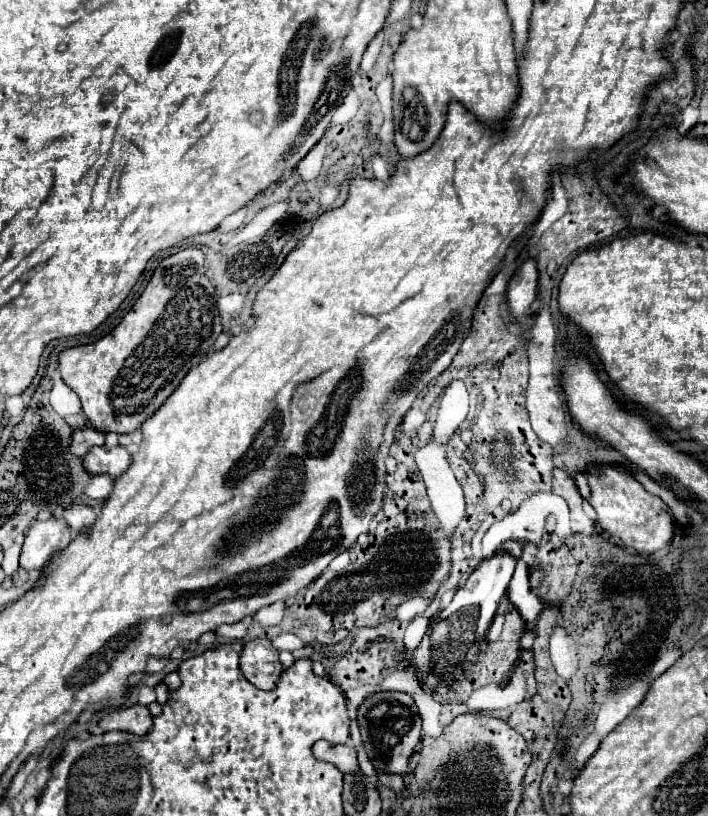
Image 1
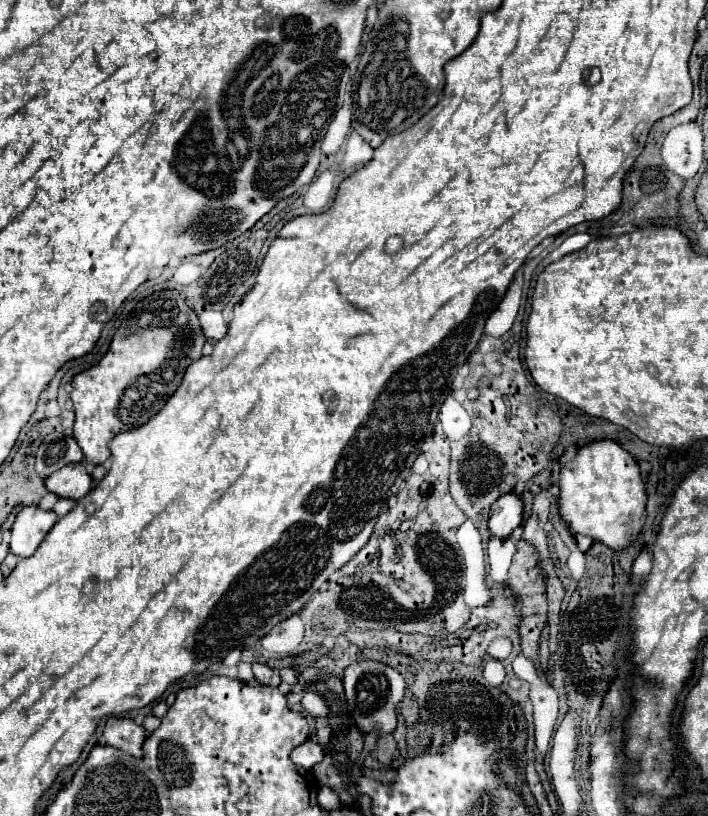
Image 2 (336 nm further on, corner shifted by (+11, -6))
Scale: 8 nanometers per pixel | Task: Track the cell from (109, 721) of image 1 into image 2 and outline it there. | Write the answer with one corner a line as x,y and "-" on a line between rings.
110,717
104,725
104,739
108,745
122,749
134,757
142,757
142,745
146,739
144,727
136,725
132,719

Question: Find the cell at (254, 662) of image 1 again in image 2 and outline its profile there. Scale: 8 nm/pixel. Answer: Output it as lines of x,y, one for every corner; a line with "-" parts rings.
254,663
252,669
254,669
254,675
256,675
258,683
262,683
262,685
272,685
272,687
276,687
276,685
282,683
280,675
278,675
272,667
268,667
268,665
264,665
264,663

